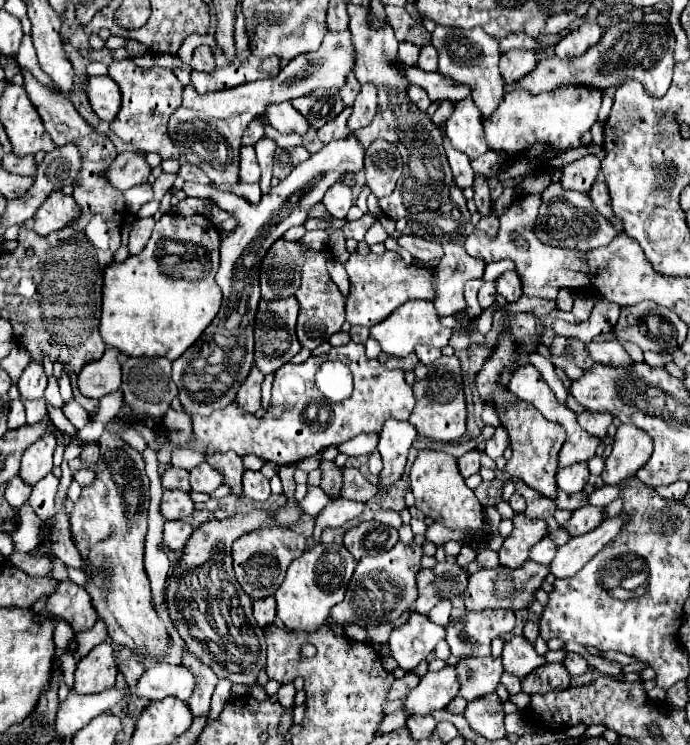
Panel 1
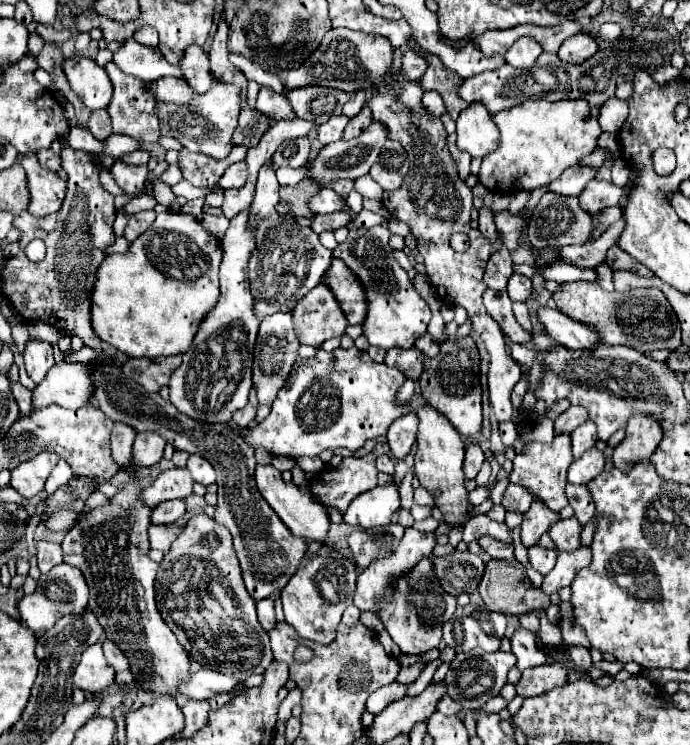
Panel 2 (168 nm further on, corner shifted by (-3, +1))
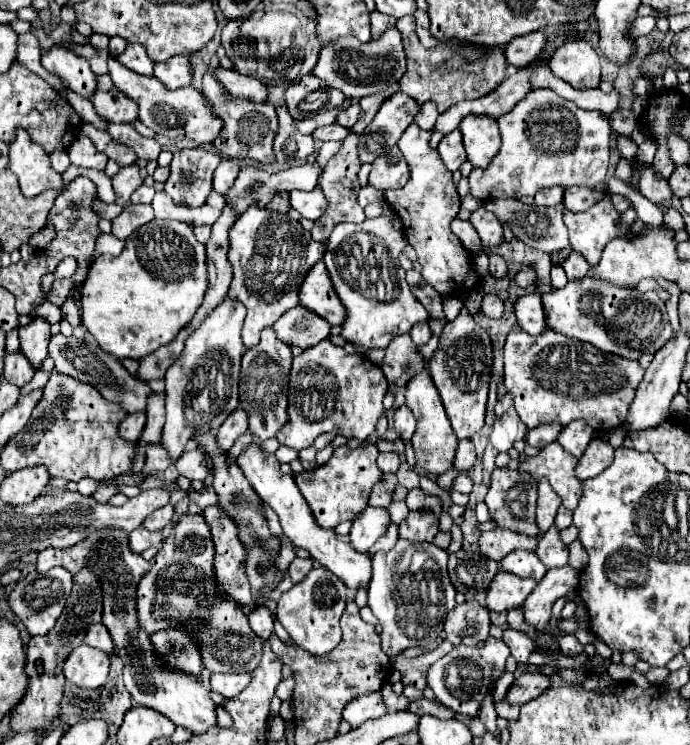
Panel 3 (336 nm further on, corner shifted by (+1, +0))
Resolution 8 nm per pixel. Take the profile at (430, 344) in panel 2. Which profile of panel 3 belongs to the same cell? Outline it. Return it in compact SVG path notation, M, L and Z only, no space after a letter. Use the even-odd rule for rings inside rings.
M418 324L418 326L414 326L414 328L410 330L410 336L412 336L412 342L414 342L416 346L424 346L424 344L430 340L432 332L430 332L428 324Z

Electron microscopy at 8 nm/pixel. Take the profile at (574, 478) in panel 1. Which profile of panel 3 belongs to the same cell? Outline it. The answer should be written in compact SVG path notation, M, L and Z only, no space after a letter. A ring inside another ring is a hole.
M592 440L586 448L586 452L582 454L582 458L578 460L576 466L576 478L578 480L588 480L596 474L600 474L602 470L606 470L614 460L614 448L604 442L604 440Z

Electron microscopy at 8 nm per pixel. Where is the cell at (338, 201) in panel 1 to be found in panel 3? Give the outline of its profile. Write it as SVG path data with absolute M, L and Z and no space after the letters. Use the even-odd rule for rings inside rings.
M314 188L310 192L290 192L290 204L294 210L298 210L302 214L302 218L308 218L308 220L318 220L322 214L324 214L324 208L326 208L326 200L324 200L324 192L322 188Z

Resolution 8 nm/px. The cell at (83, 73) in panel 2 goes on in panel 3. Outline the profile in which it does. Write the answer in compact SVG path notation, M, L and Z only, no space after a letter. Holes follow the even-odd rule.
M54 46L52 50L44 52L42 66L56 74L64 86L86 100L90 100L92 92L96 92L96 74L92 72L90 64L64 46Z

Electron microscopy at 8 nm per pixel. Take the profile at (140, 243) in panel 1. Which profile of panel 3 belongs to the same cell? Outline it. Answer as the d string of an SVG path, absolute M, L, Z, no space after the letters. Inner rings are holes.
M128 204L126 210L112 220L112 234L120 240L126 240L136 228L154 218L152 206L146 204Z

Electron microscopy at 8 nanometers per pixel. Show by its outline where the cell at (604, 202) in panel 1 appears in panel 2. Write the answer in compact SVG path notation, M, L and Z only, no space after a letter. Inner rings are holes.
M592 179L592 181L584 187L584 191L580 193L578 201L580 201L582 211L588 211L588 215L596 215L596 213L600 213L600 211L606 209L606 207L618 205L622 197L624 197L624 189L616 187L616 185L610 183L610 181Z

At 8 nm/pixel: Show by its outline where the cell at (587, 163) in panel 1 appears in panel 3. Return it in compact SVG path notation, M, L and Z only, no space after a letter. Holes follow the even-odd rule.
M556 186L556 188L546 188L546 190L536 192L534 202L536 202L538 206L554 206L554 204L560 204L560 202L562 202L562 196L564 196L564 188L560 188L560 186Z

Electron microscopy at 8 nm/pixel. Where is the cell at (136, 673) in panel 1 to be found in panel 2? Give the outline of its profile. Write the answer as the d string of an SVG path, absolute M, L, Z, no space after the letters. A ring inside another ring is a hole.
M102 639L102 649L106 661L116 669L116 673L128 671L128 659L124 659L124 653L110 639Z

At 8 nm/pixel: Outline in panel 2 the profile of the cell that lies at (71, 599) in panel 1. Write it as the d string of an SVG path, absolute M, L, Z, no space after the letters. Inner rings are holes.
M60 563L56 567L52 567L52 571L44 573L38 577L36 581L36 591L32 595L24 595L18 601L18 613L22 617L22 621L34 631L48 631L50 627L54 627L54 623L72 613L72 611L84 611L84 607L88 605L88 585L84 583L84 575L80 575L80 569Z

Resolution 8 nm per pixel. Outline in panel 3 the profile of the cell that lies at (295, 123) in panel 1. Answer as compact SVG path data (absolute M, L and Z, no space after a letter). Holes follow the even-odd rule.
M218 68L216 78L224 84L224 88L232 96L242 96L242 98L246 98L250 102L260 102L260 104L264 104L268 100L266 84L260 84L260 80L256 80L254 76L240 76L234 70Z

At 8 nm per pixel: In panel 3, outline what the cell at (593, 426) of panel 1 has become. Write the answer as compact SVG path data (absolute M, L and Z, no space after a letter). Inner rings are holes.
M542 424L540 428L528 430L524 442L534 448L544 448L546 444L556 440L556 436L560 434L560 428L564 428L564 424Z

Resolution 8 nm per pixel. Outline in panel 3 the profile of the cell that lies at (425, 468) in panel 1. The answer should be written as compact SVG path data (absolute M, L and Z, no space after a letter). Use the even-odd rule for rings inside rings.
M428 370L420 372L418 376L414 376L408 382L408 390L406 390L406 406L412 410L412 414L416 416L416 432L412 436L412 446L416 452L416 466L426 472L426 474L444 474L452 468L452 458L456 452L456 444L458 438L456 434L452 434L450 428L450 420L444 412L444 406L440 402L440 396L430 380Z

